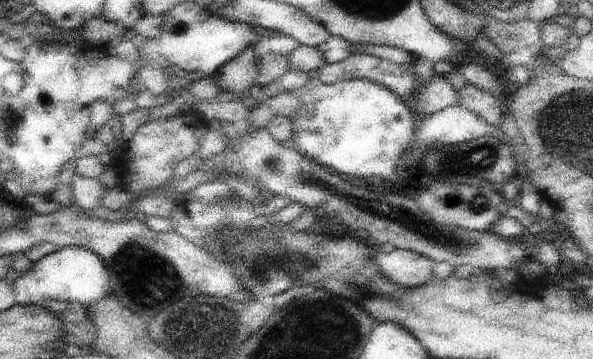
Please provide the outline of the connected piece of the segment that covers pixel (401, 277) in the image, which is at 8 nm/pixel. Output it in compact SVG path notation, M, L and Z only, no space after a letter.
M376 248L374 259L383 274L404 287L421 286L434 275L435 261L409 249L395 249L385 253Z

